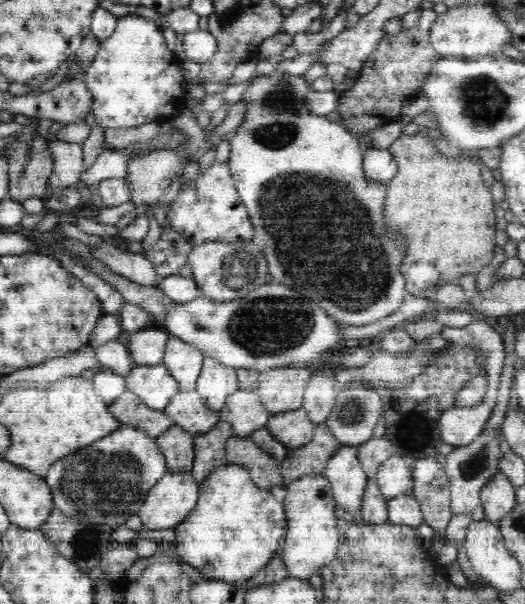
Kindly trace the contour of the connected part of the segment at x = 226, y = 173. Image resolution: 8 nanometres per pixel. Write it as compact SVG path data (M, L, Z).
M212 163L206 171L200 173L194 181L182 185L178 197L168 209L167 221L173 231L189 242L192 247L206 241L234 243L254 240L254 226L248 210L240 199L236 181L232 179L229 163Z

